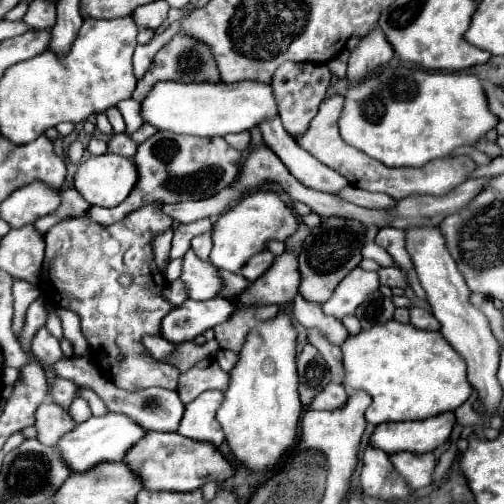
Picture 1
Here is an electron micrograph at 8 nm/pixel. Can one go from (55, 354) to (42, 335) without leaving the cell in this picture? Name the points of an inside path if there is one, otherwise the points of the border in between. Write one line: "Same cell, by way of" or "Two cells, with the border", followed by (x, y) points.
Same cell, by way of (47, 346)

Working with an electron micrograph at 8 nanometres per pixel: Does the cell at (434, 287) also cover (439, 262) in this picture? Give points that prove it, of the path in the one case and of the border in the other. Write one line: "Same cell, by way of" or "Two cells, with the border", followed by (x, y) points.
Same cell, by way of (431, 275)

